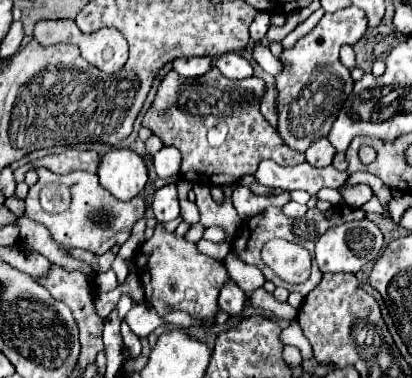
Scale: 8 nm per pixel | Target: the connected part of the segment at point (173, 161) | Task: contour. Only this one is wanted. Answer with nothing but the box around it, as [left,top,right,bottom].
[154,146,180,180]

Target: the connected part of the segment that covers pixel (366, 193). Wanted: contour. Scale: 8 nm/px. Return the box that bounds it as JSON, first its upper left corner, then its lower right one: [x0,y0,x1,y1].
[340,184,374,208]

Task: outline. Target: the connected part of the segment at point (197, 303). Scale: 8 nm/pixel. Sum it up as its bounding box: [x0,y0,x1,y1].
[136,224,230,332]

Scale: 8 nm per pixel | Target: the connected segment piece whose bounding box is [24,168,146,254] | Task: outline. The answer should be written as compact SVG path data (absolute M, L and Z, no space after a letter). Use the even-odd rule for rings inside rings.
M38 168L38 182L34 186L30 186L28 196L26 196L26 212L24 216L28 216L34 222L40 222L42 226L46 226L51 233L52 238L56 240L56 244L60 244L62 252L74 250L74 248L82 248L88 250L92 254L104 254L108 252L114 244L124 244L130 234L134 224L144 216L144 198L136 196L130 202L120 202L116 200L108 190L104 190L98 182L98 174L90 174L90 172L72 172L66 176L58 176L54 172L50 172L48 168ZM50 182L58 182L58 184L66 184L70 188L72 194L72 204L66 212L62 214L48 214L42 210L40 202L38 202L38 192L44 184Z

